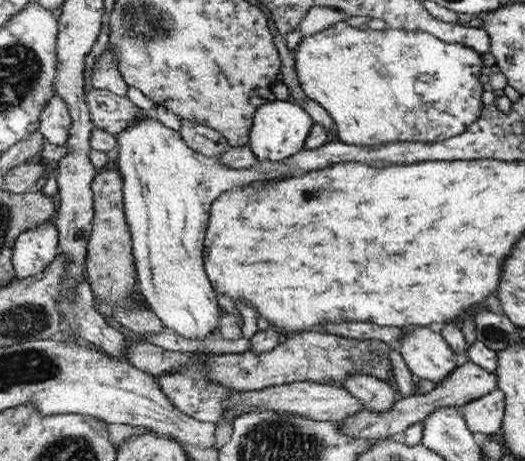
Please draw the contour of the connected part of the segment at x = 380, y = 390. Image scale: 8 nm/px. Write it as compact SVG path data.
M354 373L341 384L352 396L365 403L364 410L384 413L398 399L388 383L364 373Z

